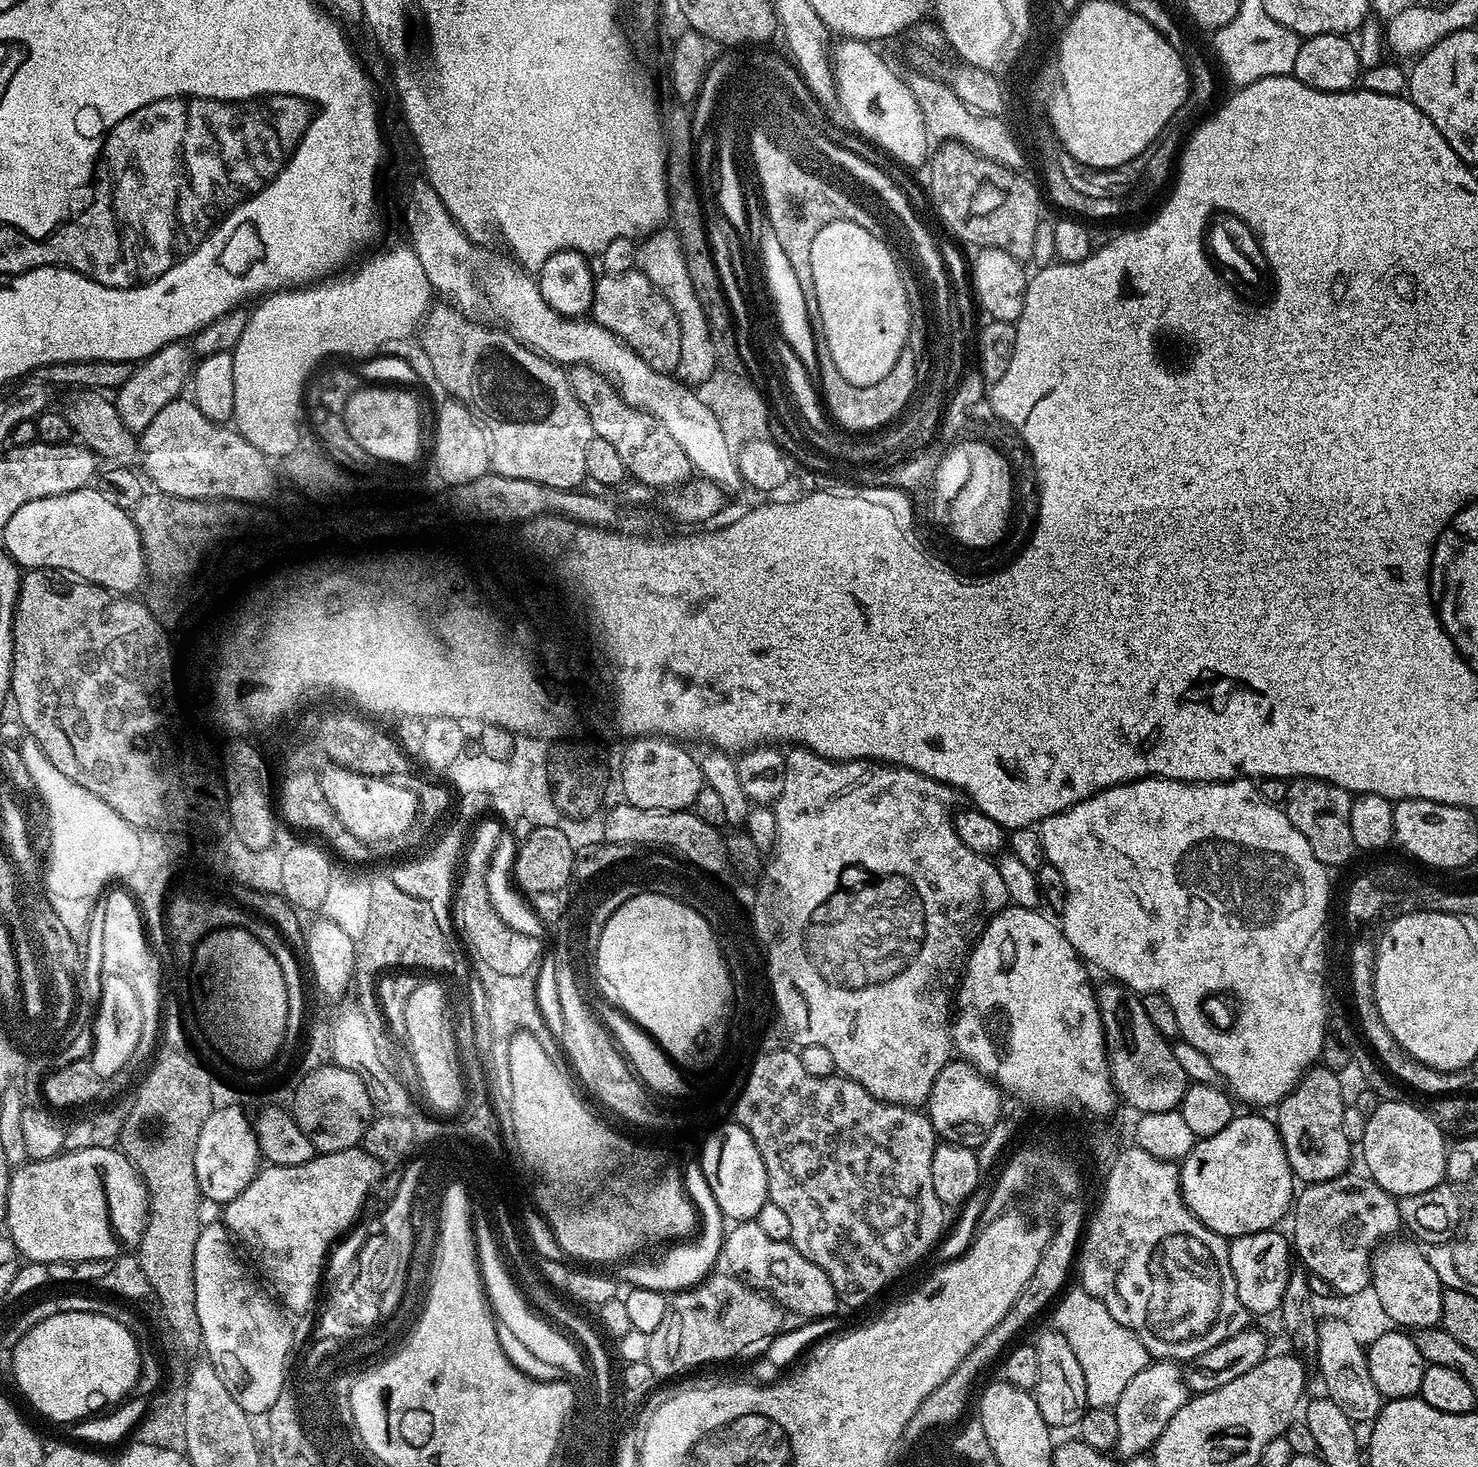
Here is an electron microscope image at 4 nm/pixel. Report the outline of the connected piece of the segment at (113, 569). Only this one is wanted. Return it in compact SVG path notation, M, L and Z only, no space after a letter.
M94 486L18 506L2 540L3 551L24 570L59 570L117 594L136 594L146 580L144 547L131 511L113 506Z

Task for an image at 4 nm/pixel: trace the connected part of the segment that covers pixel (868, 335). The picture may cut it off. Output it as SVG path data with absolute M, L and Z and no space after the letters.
M853 220L830 222L822 226L818 234L814 234L814 246L810 246L810 271L814 273L814 290L818 293L818 310L820 311L818 324L819 327L824 327L822 338L830 342L830 354L834 358L834 366L838 366L842 378L846 378L846 382L854 382L854 386L870 386L874 382L882 382L882 378L886 378L886 374L894 370L894 362L898 362L898 354L902 354L902 350L908 344L908 331L911 328L911 307L908 304L907 292L903 288L903 282L896 280L896 267L889 262L888 252L880 248L877 240L872 240L869 232L860 232L857 223Z

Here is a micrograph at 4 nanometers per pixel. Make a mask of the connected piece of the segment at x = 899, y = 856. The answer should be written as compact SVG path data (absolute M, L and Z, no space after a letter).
M792 746L789 749L786 752L786 786L782 788L782 794L774 802L777 818L776 847L762 873L762 879L759 881L759 883L761 882L760 888L758 884L755 889L754 903L750 908L750 924L760 924L760 935L756 937L756 940L764 936L764 940L768 940L768 944L772 944L772 976L776 976L776 996L780 996L780 1008L784 1008L784 1016L788 1016L788 1024L792 1024L792 1028L796 1028L796 1036L800 1036L800 1040L820 1040L816 1048L830 1050L831 1061L839 1075L858 1082L872 1096L885 1100L888 1104L903 1104L905 1108L920 1108L927 1105L930 1094L934 1090L934 1080L938 1078L938 1074L942 1074L942 1070L947 1066L948 1061L953 1059L954 993L962 979L962 973L967 965L968 956L972 953L972 947L976 945L977 938L984 933L984 927L1002 909L1009 907L1010 901L1006 885L1002 882L1002 875L999 874L997 865L989 857L980 856L974 850L970 850L970 846L966 846L966 842L962 842L962 838L958 838L958 834L952 825L953 813L948 812L948 795L950 795L950 792L940 781L931 780L928 776L922 775L921 772L915 772L903 766L885 764L874 759L836 760L828 759L805 746Z

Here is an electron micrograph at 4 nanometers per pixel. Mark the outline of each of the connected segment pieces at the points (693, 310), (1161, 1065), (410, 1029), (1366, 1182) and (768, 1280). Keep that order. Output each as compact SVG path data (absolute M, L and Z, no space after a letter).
M655 231L645 235L636 249L636 263L639 271L645 272L656 283L657 288L664 293L678 318L682 338L679 375L688 382L710 378L718 368L718 363L716 363L718 349L709 313L705 312L694 290L694 282L690 282L690 270L686 270L686 258L680 244L676 244L676 236L672 236L672 232Z
M1104 982L1096 988L1096 1001L1100 1007L1100 1021L1104 1027L1104 1046L1108 1049L1108 1065L1112 1071L1112 1083L1119 1099L1124 1100L1136 1111L1136 1114L1145 1112L1175 1112L1180 1107L1182 1098L1189 1086L1186 1071L1182 1070L1181 1063L1174 1058L1173 1045L1169 1037L1163 1036L1150 1022L1146 1014L1143 999L1132 989L1119 982Z
M421 979L406 1005L406 1043L412 1051L424 1096L443 1114L452 1114L465 1103L464 1080L460 1077L460 1060L456 1057L456 1040L448 1025L448 996L436 980Z
M1345 1174L1327 1180L1301 1187L1294 1200L1294 1215L1290 1244L1295 1255L1309 1269L1311 1275L1320 1276L1329 1285L1333 1293L1339 1295L1355 1294L1372 1283L1372 1253L1378 1245L1386 1239L1397 1235L1401 1229L1400 1215L1398 1214L1397 1199L1378 1186L1371 1176L1361 1174L1352 1176Z
M740 1222L727 1229L724 1237L723 1259L733 1273L745 1284L767 1292L781 1308L789 1313L797 1312L802 1318L835 1317L841 1307L840 1295L834 1290L834 1282L822 1270L814 1266L810 1258L798 1254L789 1241L770 1238L754 1222Z

